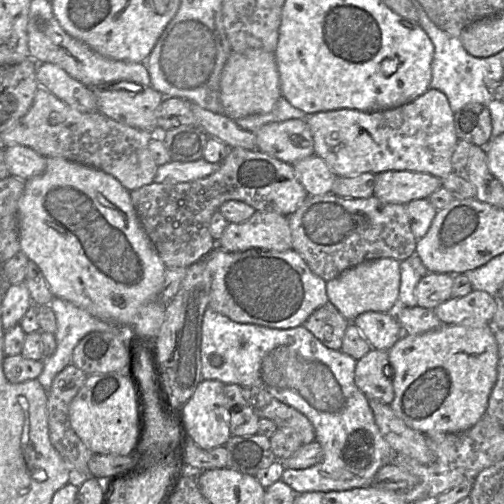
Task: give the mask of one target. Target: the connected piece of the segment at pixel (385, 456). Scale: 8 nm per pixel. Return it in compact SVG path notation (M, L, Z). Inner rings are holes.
M208 307L202 320L200 354L203 380L218 380L224 384L261 388L277 400L304 414L312 423L315 429L315 441L323 450L321 461L306 469L286 468L281 476L281 481L289 485L296 494L345 491L372 485L378 470L393 461L394 452L375 422L369 400L355 384L354 372L357 360L341 350L326 347L303 325L289 329L275 329L256 324L241 324ZM211 355L220 356L222 365L212 366Z

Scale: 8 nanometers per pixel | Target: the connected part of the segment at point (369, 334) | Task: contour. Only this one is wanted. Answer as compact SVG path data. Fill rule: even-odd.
M368 311L358 315L352 323L359 328L372 349L388 351L406 335L394 313Z

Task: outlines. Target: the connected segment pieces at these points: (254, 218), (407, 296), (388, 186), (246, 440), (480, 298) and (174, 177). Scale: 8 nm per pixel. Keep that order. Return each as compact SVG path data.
M275 212L255 213L243 223L228 223L216 247L224 251L235 253L244 252L249 249L287 251L292 249L292 235L287 216Z
M414 252L407 259L400 261L399 306L417 306L414 290L420 279L429 272L420 257Z
M385 171L375 174L373 195L384 203L406 205L416 199L428 199L442 187L441 180L422 172Z
M254 434L245 436L231 436L225 443L224 447L229 453L229 466L240 473L255 476L261 469L269 467L273 462L276 462L270 440L264 435Z
M472 290L465 296L446 300L433 311L445 325L482 327L491 324L496 311L496 302L487 292Z
M202 157L192 162L170 161L158 166L154 183L176 184L205 178L215 173L221 163L209 163Z

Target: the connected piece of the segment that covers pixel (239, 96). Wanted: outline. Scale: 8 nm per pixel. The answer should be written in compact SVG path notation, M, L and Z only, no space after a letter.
M261 50L231 52L221 73L219 91L222 114L232 120L272 111L281 97L274 53Z

